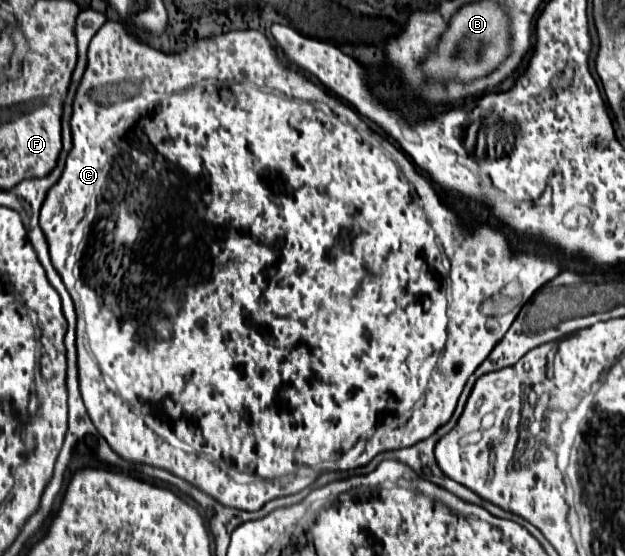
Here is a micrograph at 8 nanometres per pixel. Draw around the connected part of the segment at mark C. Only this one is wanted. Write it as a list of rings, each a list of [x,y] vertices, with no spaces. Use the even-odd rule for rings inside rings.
[[[106,21],[106,25],[92,37],[90,49],[88,49],[88,67],[84,71],[84,77],[82,77],[80,85],[78,85],[78,91],[76,91],[76,97],[74,97],[74,113],[72,113],[72,119],[70,119],[72,151],[68,153],[62,177],[46,193],[46,199],[44,199],[42,211],[40,211],[40,227],[42,227],[44,235],[46,235],[48,245],[50,245],[52,265],[60,273],[68,293],[74,297],[74,305],[76,305],[76,313],[78,313],[76,347],[78,347],[78,367],[80,367],[80,391],[82,391],[84,405],[86,405],[86,409],[90,413],[90,419],[94,421],[96,429],[100,431],[100,435],[110,443],[110,447],[122,459],[126,459],[130,463],[140,463],[140,465],[150,465],[150,467],[158,467],[158,469],[170,471],[172,475],[188,481],[190,485],[194,485],[196,489],[204,491],[206,495],[210,495],[212,499],[216,499],[218,503],[222,503],[226,507],[238,507],[242,511],[258,511],[264,503],[268,503],[268,501],[272,501],[276,497],[290,495],[290,493],[296,493],[296,491],[302,491],[304,487],[308,487],[304,475],[300,475],[304,467],[306,469],[314,469],[314,473],[310,475],[310,481],[314,481],[318,477],[316,475],[318,467],[320,469],[324,467],[324,471],[326,469],[328,471],[356,469],[356,467],[368,465],[382,451],[412,447],[418,441],[424,441],[426,437],[430,437],[438,427],[448,423],[448,419],[454,413],[456,401],[458,401],[458,397],[462,393],[462,387],[466,385],[468,377],[488,357],[488,353],[494,349],[494,345],[506,335],[506,331],[510,329],[512,321],[516,319],[516,315],[519,314],[522,307],[533,297],[534,291],[538,291],[546,281],[554,279],[560,273],[560,263],[554,257],[512,253],[510,247],[508,247],[509,233],[501,227],[494,228],[488,227],[488,225],[478,225],[472,231],[460,229],[453,211],[440,201],[436,189],[432,187],[432,181],[426,179],[424,175],[420,175],[413,163],[409,161],[410,158],[402,150],[397,149],[385,136],[371,130],[360,117],[352,107],[340,103],[336,96],[328,91],[326,92],[325,88],[322,86],[320,88],[317,84],[310,83],[308,79],[304,79],[302,72],[292,71],[292,69],[284,67],[278,61],[278,55],[276,55],[274,47],[270,45],[270,41],[260,31],[252,31],[252,29],[248,29],[248,31],[230,31],[230,33],[218,35],[218,37],[198,39],[198,41],[190,43],[186,47],[186,51],[182,51],[178,55],[164,55],[162,51],[156,51],[156,49],[136,41],[132,35],[128,35],[124,25],[118,23],[118,21]],[[80,242],[82,242],[82,245],[80,245],[80,259],[78,259],[80,277],[76,277],[74,271],[68,269],[66,265],[77,264],[75,255],[78,252]],[[487,311],[493,312],[497,317],[488,317],[485,313]],[[422,395],[424,395],[424,405],[416,405],[416,401]],[[408,411],[412,411],[412,415],[406,415],[410,419],[406,423],[402,423],[402,425],[396,425],[398,415],[404,415]],[[358,443],[362,445],[362,449],[354,449]]]

